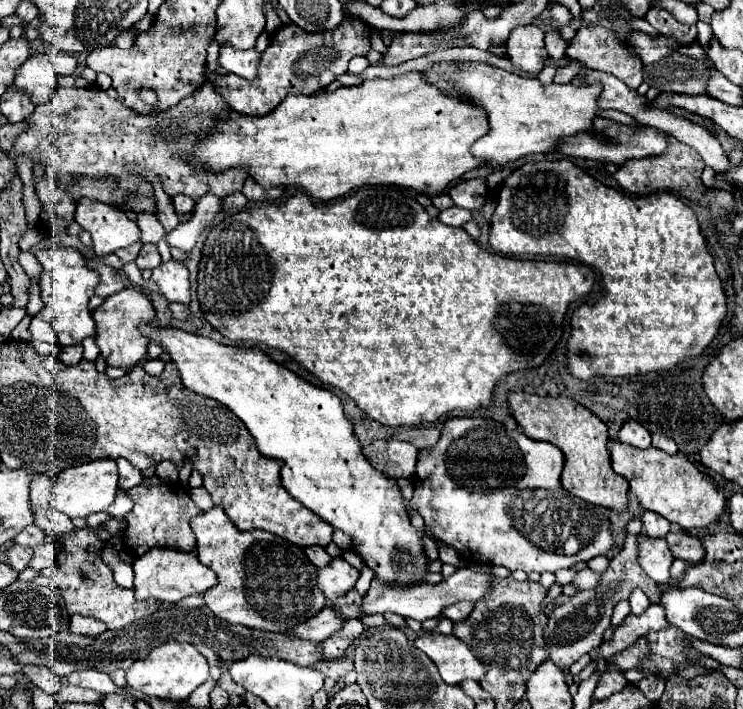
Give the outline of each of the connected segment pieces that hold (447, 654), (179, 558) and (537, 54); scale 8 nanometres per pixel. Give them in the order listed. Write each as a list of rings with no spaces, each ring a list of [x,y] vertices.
[[[422,633],[414,645],[436,663],[442,679],[450,685],[458,685],[464,679],[480,681],[486,675],[484,665],[474,657],[466,643],[454,635]]]
[[[154,547],[140,555],[132,563],[134,567],[134,593],[136,599],[160,599],[166,603],[178,603],[188,595],[202,595],[216,585],[216,575],[200,563],[194,551],[178,551],[170,547]]]
[[[522,25],[516,27],[508,41],[508,61],[516,67],[532,73],[540,73],[544,59],[548,57],[544,47],[544,33],[538,25]]]

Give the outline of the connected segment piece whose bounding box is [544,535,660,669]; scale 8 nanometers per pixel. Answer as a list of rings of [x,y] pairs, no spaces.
[[[638,535],[626,537],[622,551],[614,559],[610,559],[608,569],[602,573],[598,589],[578,591],[564,605],[550,611],[544,637],[546,637],[546,647],[550,653],[550,659],[560,669],[568,669],[582,655],[600,647],[602,635],[608,629],[610,619],[612,619],[612,609],[616,607],[618,601],[628,599],[634,589],[640,587],[652,603],[656,603],[656,599],[660,599],[660,587],[656,583],[652,583],[652,579],[648,579],[648,575],[644,575],[642,567],[636,563],[636,539],[638,539]]]

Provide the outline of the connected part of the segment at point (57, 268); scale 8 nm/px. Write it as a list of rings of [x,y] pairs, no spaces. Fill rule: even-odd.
[[[54,247],[36,251],[36,259],[42,265],[42,279],[40,279],[40,295],[44,301],[44,309],[40,317],[48,321],[60,341],[60,345],[74,345],[84,337],[96,331],[94,319],[88,311],[88,301],[94,295],[94,287],[98,285],[100,277],[98,271],[92,271],[84,263],[84,255],[72,247]]]

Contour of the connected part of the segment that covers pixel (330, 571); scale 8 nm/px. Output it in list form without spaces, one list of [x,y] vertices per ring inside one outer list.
[[[334,557],[326,567],[318,569],[318,587],[328,599],[338,599],[354,587],[358,575],[358,569],[354,569],[342,557]]]

